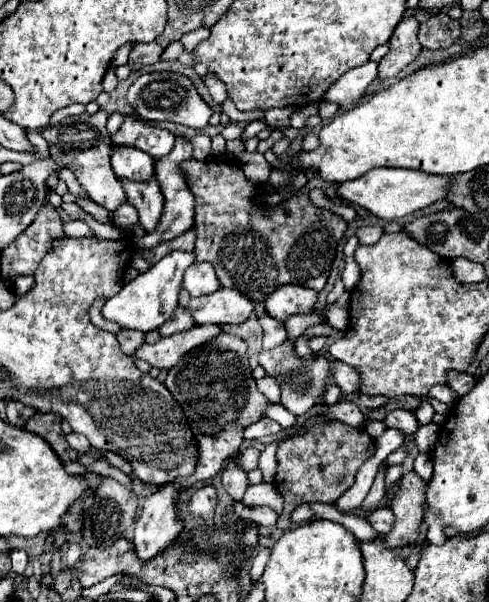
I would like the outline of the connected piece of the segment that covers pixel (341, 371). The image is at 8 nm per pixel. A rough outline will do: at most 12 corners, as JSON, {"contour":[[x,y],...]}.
{"contour":[[334,361],[332,375],[346,397],[358,389],[358,373]]}

